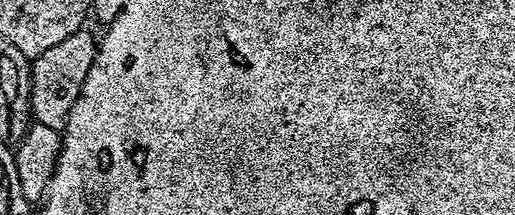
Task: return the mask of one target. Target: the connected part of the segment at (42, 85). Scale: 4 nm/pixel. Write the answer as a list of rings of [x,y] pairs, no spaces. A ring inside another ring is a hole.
[[[88,30],[74,33],[70,38],[62,38],[55,46],[50,46],[40,56],[31,61],[32,65],[32,103],[31,115],[35,123],[63,129],[68,121],[70,110],[82,90],[82,82],[86,82],[86,74],[90,74],[90,66],[96,57],[97,37],[91,36]]]

